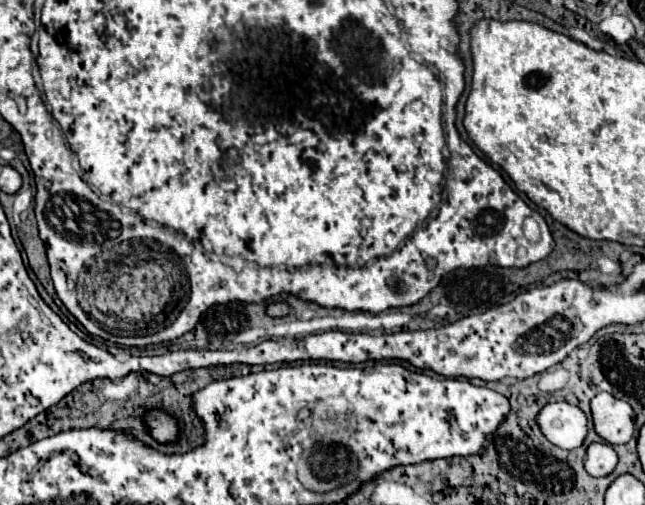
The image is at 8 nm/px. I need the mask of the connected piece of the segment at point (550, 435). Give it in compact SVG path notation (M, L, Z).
M568 401L542 405L536 423L544 437L562 449L576 449L586 437L586 415Z

